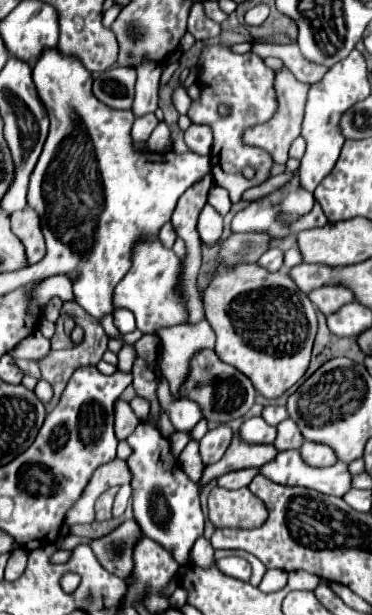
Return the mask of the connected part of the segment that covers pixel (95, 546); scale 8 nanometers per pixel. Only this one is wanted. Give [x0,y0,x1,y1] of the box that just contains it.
[91,521,141,579]

